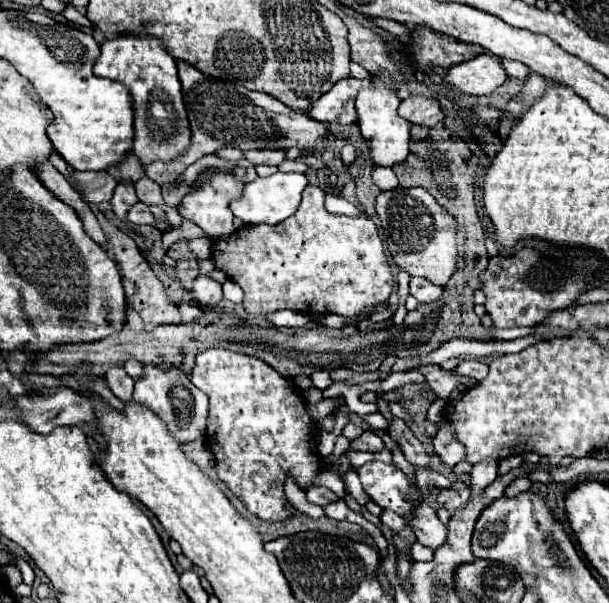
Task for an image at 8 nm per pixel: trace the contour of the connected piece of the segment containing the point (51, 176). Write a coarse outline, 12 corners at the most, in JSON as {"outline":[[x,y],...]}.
{"outline":[[42,165],[42,185],[78,213],[86,233],[106,245],[94,213],[80,193],[54,169]]}

